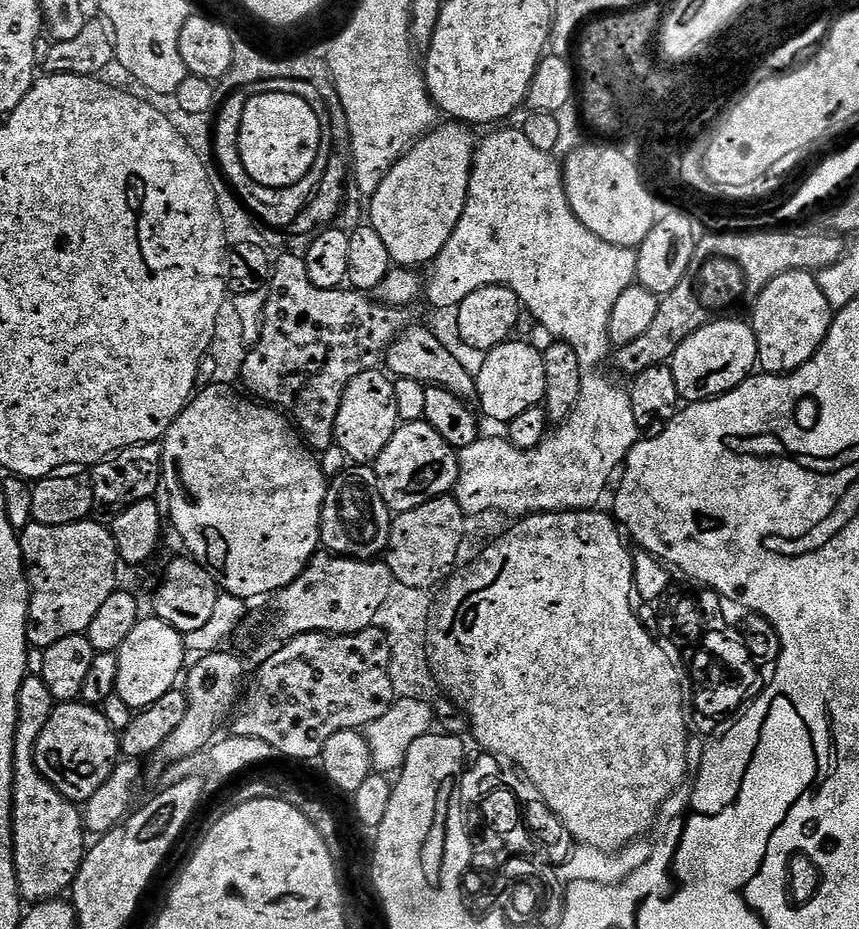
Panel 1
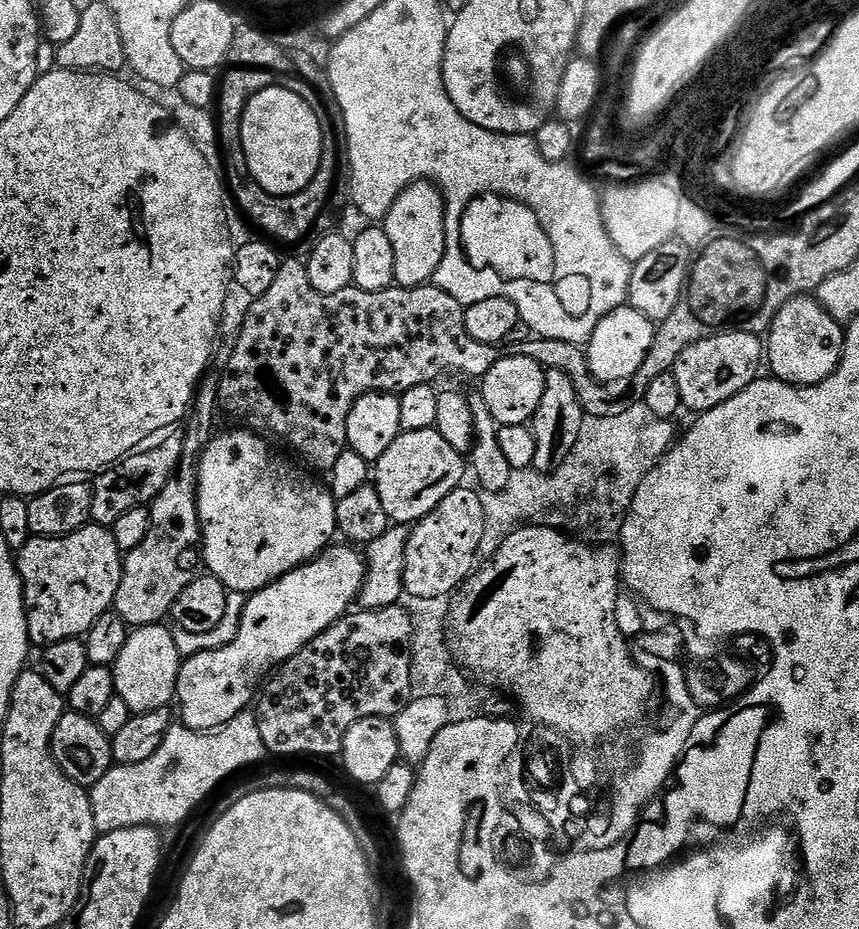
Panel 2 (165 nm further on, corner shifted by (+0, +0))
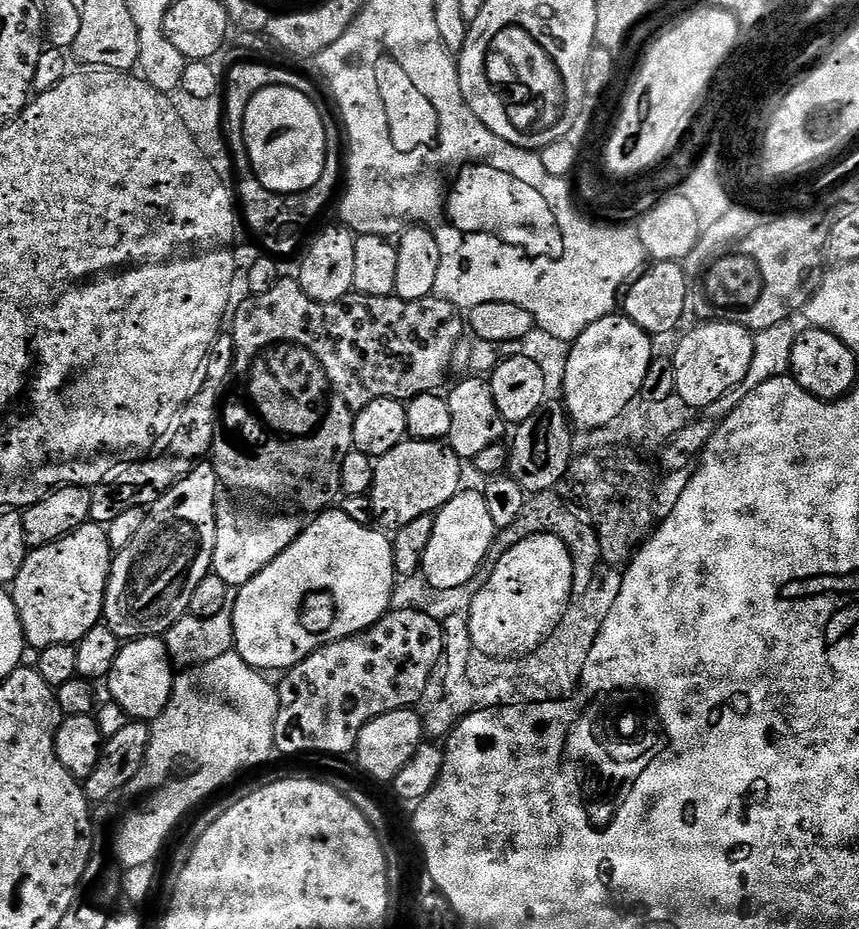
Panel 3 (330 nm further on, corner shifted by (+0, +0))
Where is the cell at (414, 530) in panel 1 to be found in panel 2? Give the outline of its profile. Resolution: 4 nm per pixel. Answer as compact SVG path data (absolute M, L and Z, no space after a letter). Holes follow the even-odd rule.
M461 486L446 494L433 512L411 525L404 551L405 593L418 598L448 598L472 575L484 528L480 492L472 488Z

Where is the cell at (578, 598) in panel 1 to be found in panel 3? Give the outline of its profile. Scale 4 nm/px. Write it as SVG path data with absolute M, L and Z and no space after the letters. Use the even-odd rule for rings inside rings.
M542 533L539 536L526 538L518 542L503 554L498 562L498 570L490 574L490 582L482 586L482 591L472 596L472 605L466 608L470 622L472 647L481 657L495 657L498 660L511 660L525 656L536 648L544 646L544 639L551 635L557 625L557 617L564 609L565 596L568 596L571 565L569 564L569 548L557 536Z

